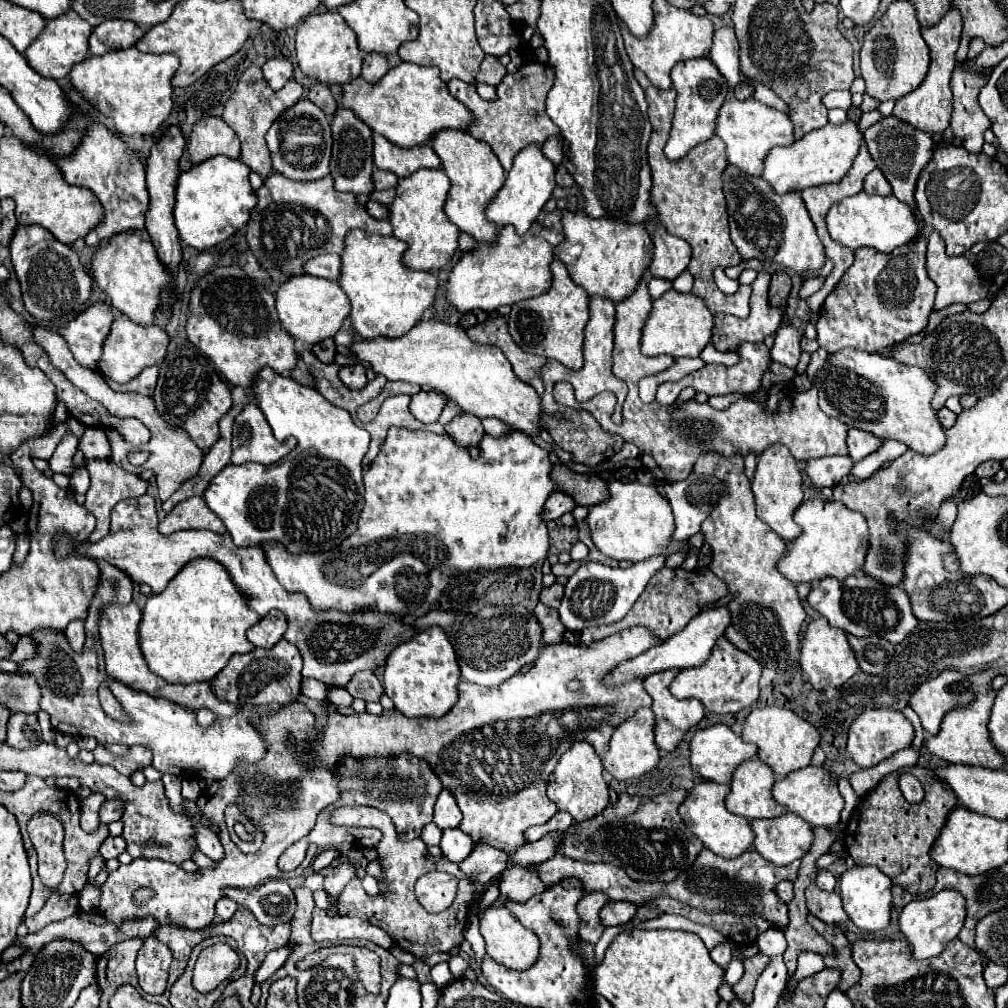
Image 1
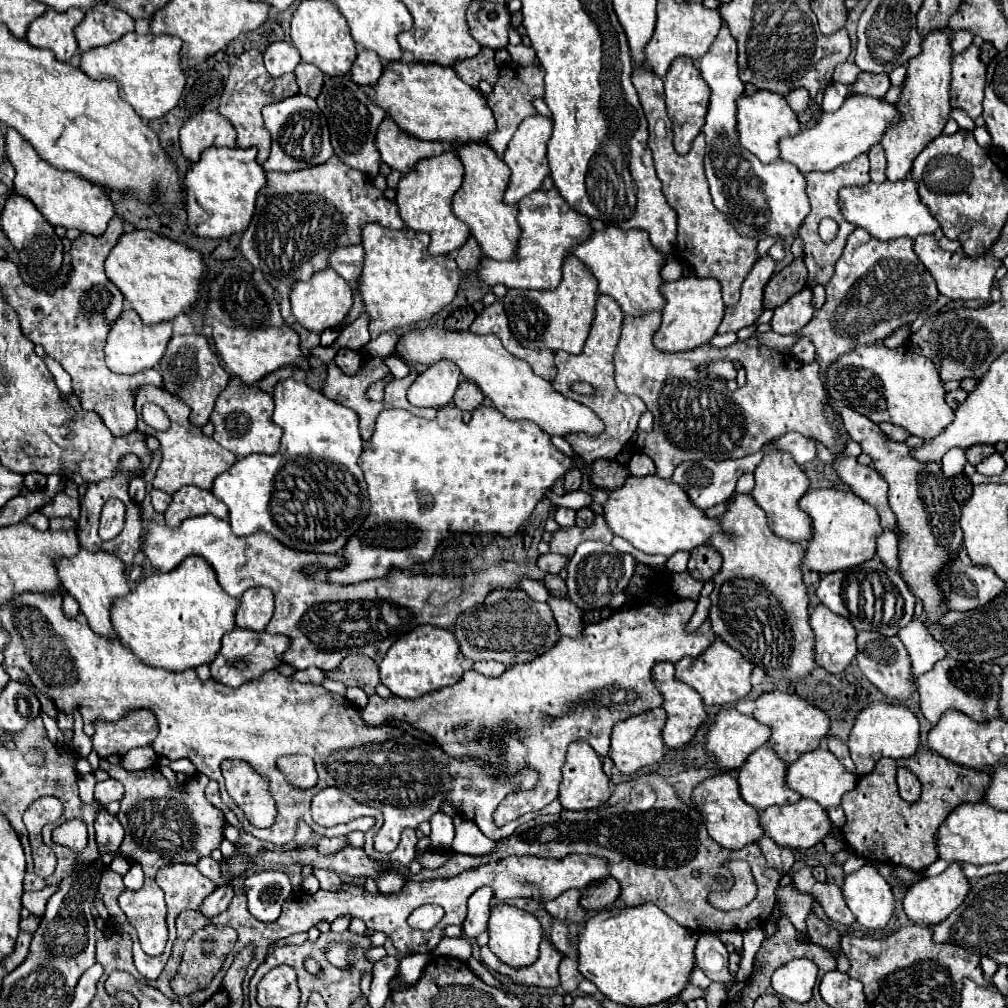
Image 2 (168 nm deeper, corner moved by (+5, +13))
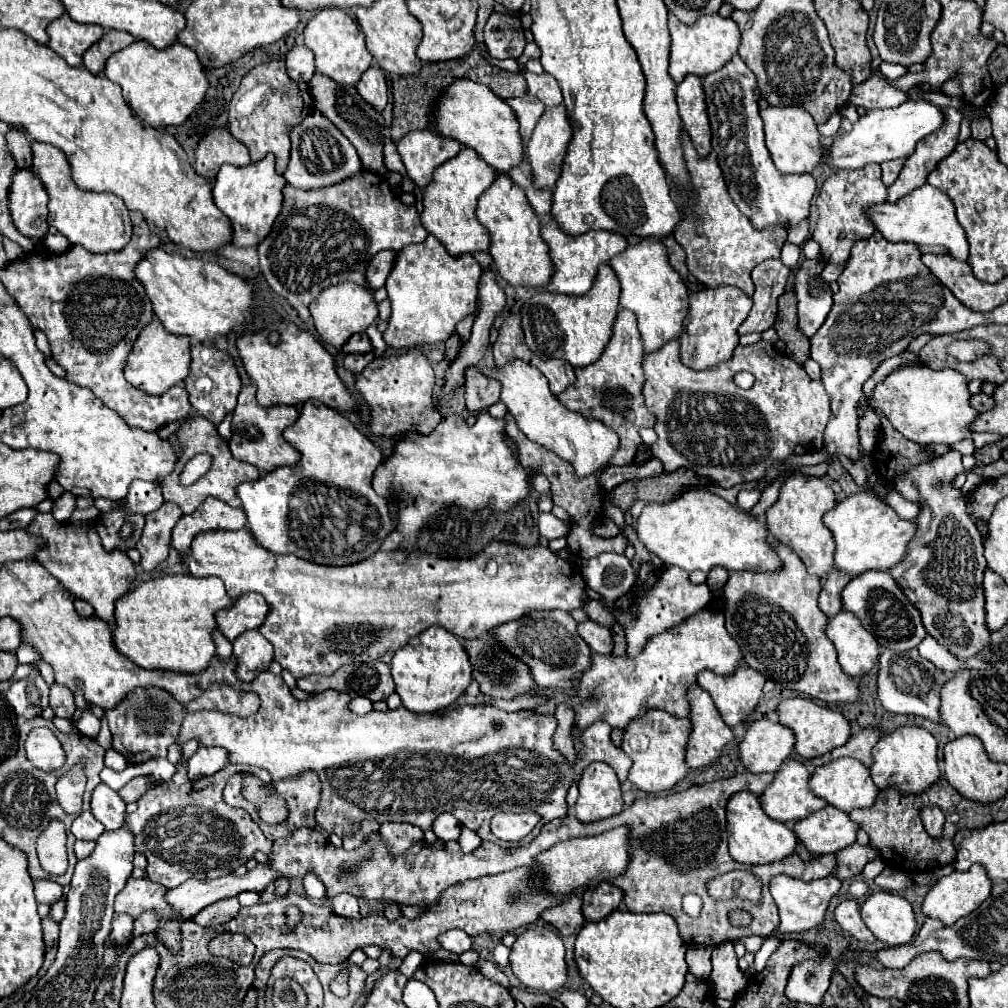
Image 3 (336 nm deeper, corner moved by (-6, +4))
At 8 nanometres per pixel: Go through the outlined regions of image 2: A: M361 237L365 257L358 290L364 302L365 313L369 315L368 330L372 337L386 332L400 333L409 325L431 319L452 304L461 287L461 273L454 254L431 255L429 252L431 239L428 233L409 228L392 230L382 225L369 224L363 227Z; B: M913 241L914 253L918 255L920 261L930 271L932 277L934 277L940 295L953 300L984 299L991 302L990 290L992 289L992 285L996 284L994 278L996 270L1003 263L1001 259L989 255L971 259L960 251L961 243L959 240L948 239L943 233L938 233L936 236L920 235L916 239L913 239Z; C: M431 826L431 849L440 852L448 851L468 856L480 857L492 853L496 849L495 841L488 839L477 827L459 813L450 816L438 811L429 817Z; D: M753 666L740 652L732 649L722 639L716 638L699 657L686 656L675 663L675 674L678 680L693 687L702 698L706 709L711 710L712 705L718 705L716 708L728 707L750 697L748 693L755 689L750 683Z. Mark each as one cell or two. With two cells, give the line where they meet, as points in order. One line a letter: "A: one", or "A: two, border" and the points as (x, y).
A: one
B: two, border (936, 236), (938, 244), (945, 250), (951, 252), (959, 251)
C: two, border (452, 816), (454, 833), (450, 850)
D: one

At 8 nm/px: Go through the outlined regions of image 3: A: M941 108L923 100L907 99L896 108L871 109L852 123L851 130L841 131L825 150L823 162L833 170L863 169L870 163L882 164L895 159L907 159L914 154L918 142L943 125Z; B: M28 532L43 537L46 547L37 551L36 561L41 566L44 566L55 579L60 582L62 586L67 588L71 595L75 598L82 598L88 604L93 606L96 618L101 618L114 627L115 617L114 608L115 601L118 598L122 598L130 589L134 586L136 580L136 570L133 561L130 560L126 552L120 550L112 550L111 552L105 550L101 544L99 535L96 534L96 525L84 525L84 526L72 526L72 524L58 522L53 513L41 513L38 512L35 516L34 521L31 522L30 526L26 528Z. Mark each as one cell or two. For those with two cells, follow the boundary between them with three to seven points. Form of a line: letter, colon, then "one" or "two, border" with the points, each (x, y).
A: one
B: one

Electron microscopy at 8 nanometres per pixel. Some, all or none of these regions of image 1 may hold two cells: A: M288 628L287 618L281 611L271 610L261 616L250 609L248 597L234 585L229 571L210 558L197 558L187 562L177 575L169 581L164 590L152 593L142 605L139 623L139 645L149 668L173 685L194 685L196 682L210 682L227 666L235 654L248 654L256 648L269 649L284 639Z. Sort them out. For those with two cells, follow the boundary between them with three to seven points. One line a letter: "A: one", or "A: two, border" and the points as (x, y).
A: two, border (262, 616), (257, 623), (245, 632), (246, 637), (255, 646)

